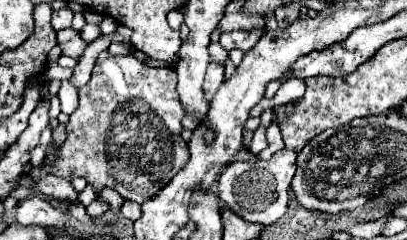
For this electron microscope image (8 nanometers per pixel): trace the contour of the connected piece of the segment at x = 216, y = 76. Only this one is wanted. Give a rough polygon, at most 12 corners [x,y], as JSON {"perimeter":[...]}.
{"perimeter":[[210,61],[204,93],[212,99],[224,81],[222,63]]}

